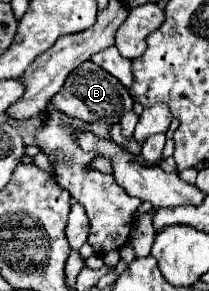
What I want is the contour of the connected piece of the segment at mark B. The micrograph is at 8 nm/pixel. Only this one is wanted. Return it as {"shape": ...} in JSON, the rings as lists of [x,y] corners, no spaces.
{"shape":[[[83,62],[77,70],[73,70],[73,74],[69,74],[63,88],[51,98],[51,104],[67,116],[81,118],[85,122],[105,122],[113,126],[127,110],[133,108],[133,98],[127,88],[121,86],[121,82],[117,82],[117,78],[113,78],[109,72],[93,62]]]}

